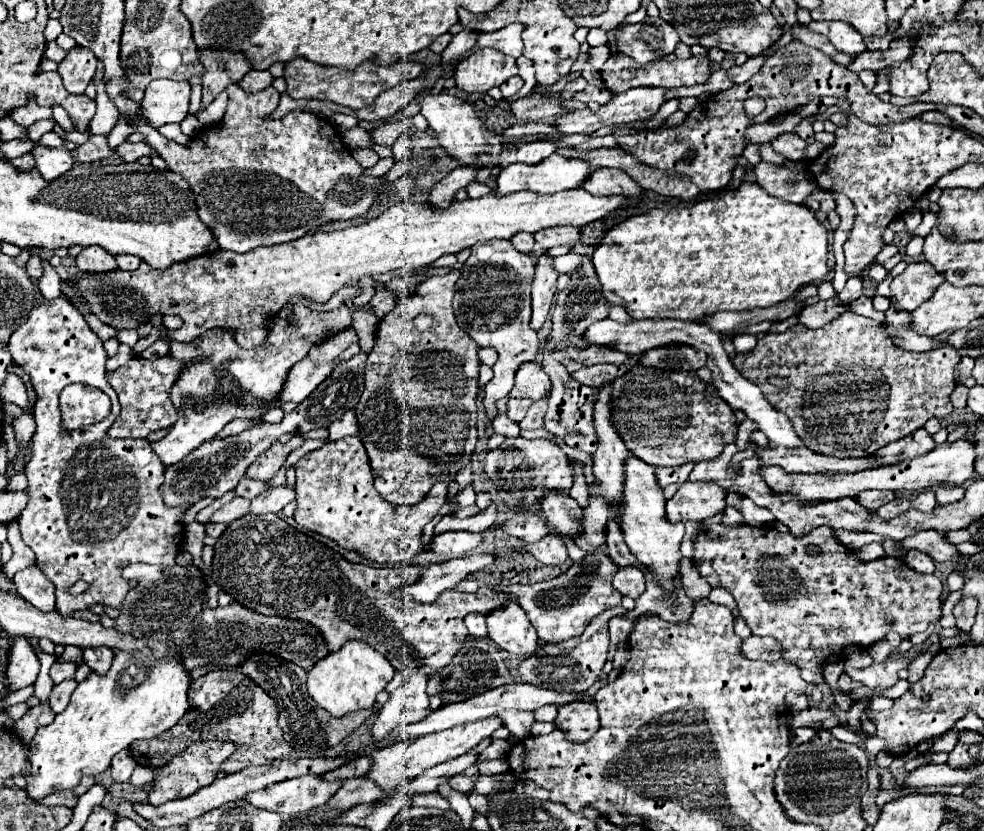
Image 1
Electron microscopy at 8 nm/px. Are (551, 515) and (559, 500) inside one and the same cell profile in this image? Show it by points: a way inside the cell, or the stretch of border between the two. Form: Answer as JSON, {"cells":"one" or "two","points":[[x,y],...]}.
{"cells":"one","points":[[556,509]]}

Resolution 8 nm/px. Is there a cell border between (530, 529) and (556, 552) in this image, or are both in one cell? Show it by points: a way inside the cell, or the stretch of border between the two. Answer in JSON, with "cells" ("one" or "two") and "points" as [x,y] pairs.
{"cells":"two","points":[[515,540],[524,539],[528,542],[539,542],[542,538],[544,538],[544,536],[547,536],[552,532]]}

